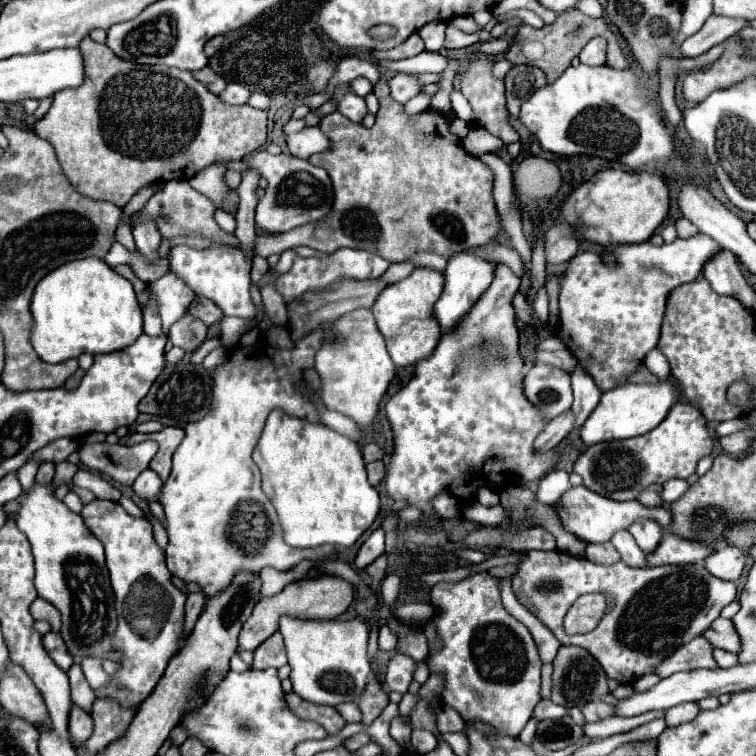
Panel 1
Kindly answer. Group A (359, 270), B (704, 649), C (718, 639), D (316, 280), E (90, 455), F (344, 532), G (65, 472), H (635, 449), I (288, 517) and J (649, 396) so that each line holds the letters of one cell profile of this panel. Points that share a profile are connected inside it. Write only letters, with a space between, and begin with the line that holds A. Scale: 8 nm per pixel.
A D
B
C
E
F I
G
H
J

